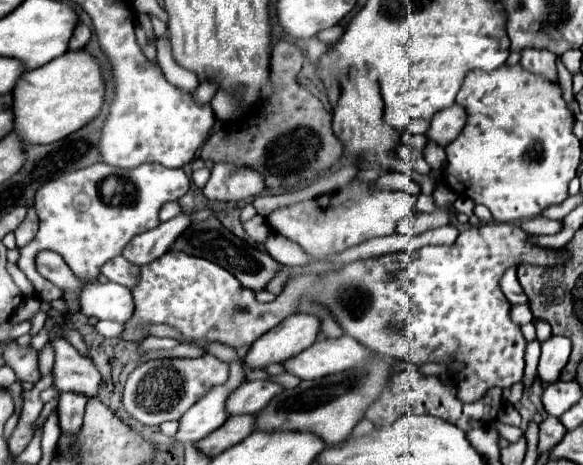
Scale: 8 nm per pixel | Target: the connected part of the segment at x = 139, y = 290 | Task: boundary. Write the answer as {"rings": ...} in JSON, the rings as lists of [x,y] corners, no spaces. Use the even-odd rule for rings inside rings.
{"rings":[[[480,224],[478,228],[460,232],[452,246],[424,246],[414,254],[396,252],[380,258],[356,260],[322,276],[298,276],[284,286],[284,292],[274,302],[261,304],[256,301],[250,288],[242,288],[242,284],[238,284],[230,272],[212,264],[210,260],[184,252],[166,252],[158,260],[140,268],[140,280],[132,288],[134,316],[126,322],[120,338],[126,342],[142,342],[148,336],[148,324],[168,324],[176,328],[184,340],[200,346],[202,350],[206,350],[208,342],[220,342],[236,350],[240,346],[250,346],[270,328],[294,314],[298,302],[312,298],[330,308],[348,336],[376,354],[400,358],[416,366],[426,362],[450,362],[456,358],[464,364],[464,370],[460,372],[458,398],[464,402],[474,402],[482,398],[488,388],[508,388],[520,382],[524,376],[526,340],[520,332],[520,326],[510,320],[511,304],[498,286],[504,270],[522,262],[550,268],[566,262],[566,254],[530,244],[528,234],[520,230],[518,224]]]}

